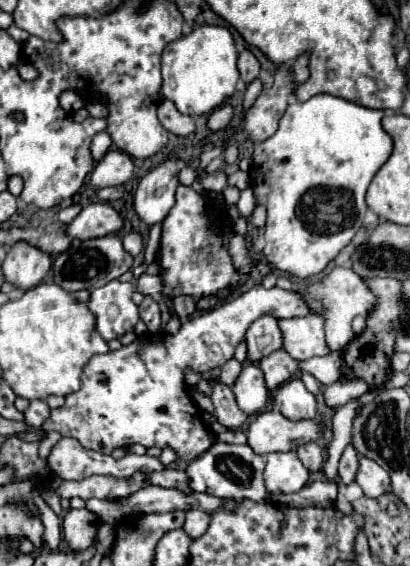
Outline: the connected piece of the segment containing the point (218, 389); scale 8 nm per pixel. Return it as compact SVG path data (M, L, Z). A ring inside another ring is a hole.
M216 384L210 398L212 398L212 404L214 404L214 412L218 416L218 422L222 426L226 426L230 430L236 430L246 422L248 416L238 408L238 404L234 400L234 394L228 386Z

